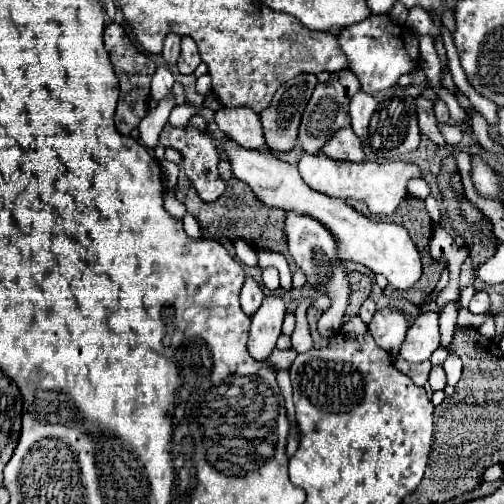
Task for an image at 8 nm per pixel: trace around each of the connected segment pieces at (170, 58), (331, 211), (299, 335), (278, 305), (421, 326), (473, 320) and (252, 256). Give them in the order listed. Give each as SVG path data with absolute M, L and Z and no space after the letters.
M170 33L166 39L164 39L164 47L162 47L162 57L168 65L174 65L176 59L180 55L180 35L174 35Z
M230 137L222 139L222 151L226 153L232 173L236 179L248 183L254 193L270 207L280 207L284 211L296 211L296 213L310 213L314 219L322 221L334 237L338 237L338 245L342 245L342 259L356 261L372 269L374 273L380 273L388 279L388 285L392 285L398 291L408 291L414 287L422 277L422 263L420 253L416 245L412 243L410 235L402 225L396 223L376 223L362 213L354 211L350 205L346 205L342 199L330 199L314 189L310 189L296 165L290 165L276 157L272 151L252 151L244 149Z
M305 298L295 311L296 326L291 335L291 343L298 353L304 353L313 347L313 339L306 318L307 309L311 306L312 301L311 298Z
M266 295L260 309L252 315L248 351L254 359L266 359L276 347L276 339L282 333L284 313L284 301L276 295Z
M424 311L410 325L406 339L400 347L400 355L410 363L422 363L430 359L430 355L440 347L440 331L438 331L438 313Z
M462 309L460 313L458 313L458 323L456 323L456 327L458 329L464 329L466 325L472 325L472 327L480 327L480 323L486 319L486 315L490 315L492 311L488 311L488 313L484 313L484 315L474 315L474 313L470 313L468 309Z
M236 239L234 241L234 249L236 249L236 257L248 265L248 267L256 267L256 253L254 249L244 241L244 239Z

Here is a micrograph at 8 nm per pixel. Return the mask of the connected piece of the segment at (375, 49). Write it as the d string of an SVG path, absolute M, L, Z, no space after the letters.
M388 15L368 17L356 25L350 25L342 29L336 39L344 57L348 59L348 69L358 77L362 91L366 93L378 93L396 85L398 77L410 73L420 59L418 41L412 37L408 27L400 29L400 25L394 25Z

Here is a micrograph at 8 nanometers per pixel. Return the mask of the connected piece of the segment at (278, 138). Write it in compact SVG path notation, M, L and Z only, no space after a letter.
M300 73L282 87L278 87L272 103L260 113L268 147L288 151L296 145L298 121L316 83L316 75Z

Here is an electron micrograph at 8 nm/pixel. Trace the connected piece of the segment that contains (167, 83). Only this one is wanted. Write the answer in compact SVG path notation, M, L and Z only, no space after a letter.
M158 67L154 77L152 77L152 91L150 91L152 99L162 101L162 99L170 97L172 87L174 87L174 77L172 77L170 69L168 67Z

